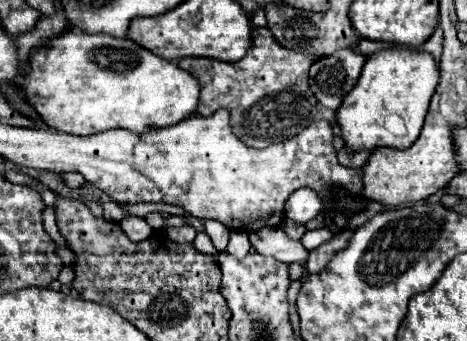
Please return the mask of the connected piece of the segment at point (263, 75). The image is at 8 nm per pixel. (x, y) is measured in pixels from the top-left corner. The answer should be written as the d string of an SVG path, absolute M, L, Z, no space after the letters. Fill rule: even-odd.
M252 28L252 46L248 48L246 56L238 60L236 64L226 64L218 60L206 60L206 58L182 58L176 64L194 74L200 84L200 102L196 106L196 114L208 116L210 112L216 112L218 108L226 108L230 112L232 120L232 132L238 136L246 146L252 148L268 148L270 144L284 142L296 134L300 134L304 128L308 128L316 116L316 100L314 94L308 90L308 70L312 66L314 58L296 50L286 50L276 44L268 28Z

